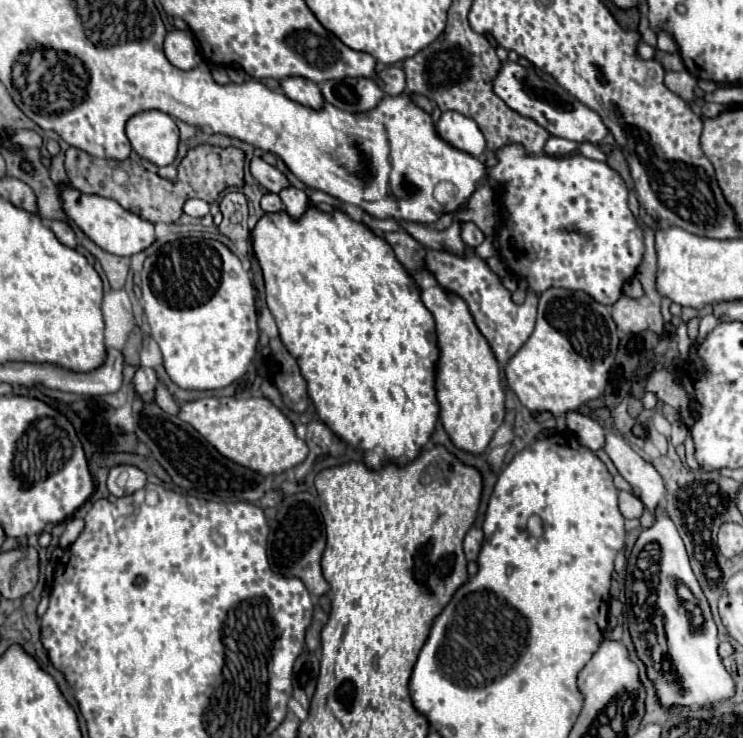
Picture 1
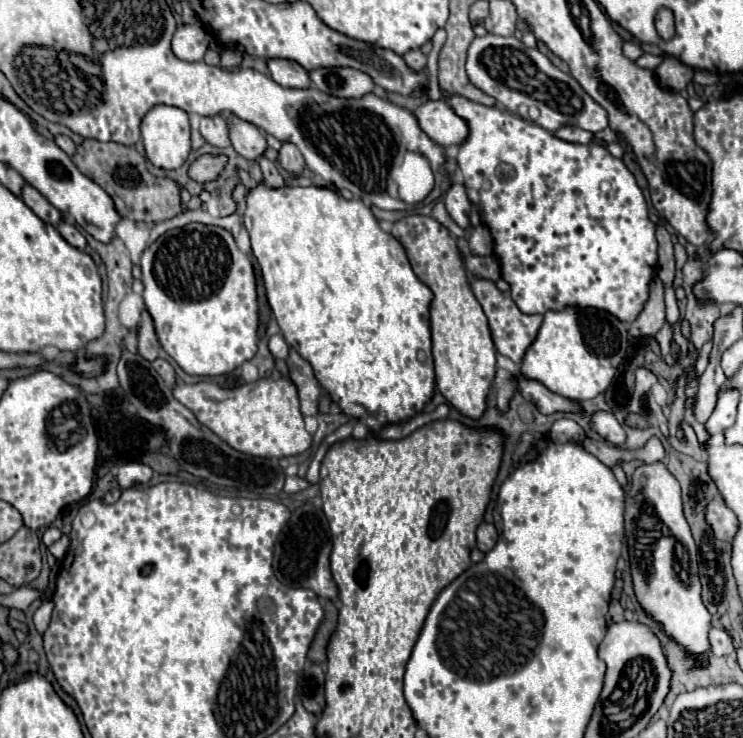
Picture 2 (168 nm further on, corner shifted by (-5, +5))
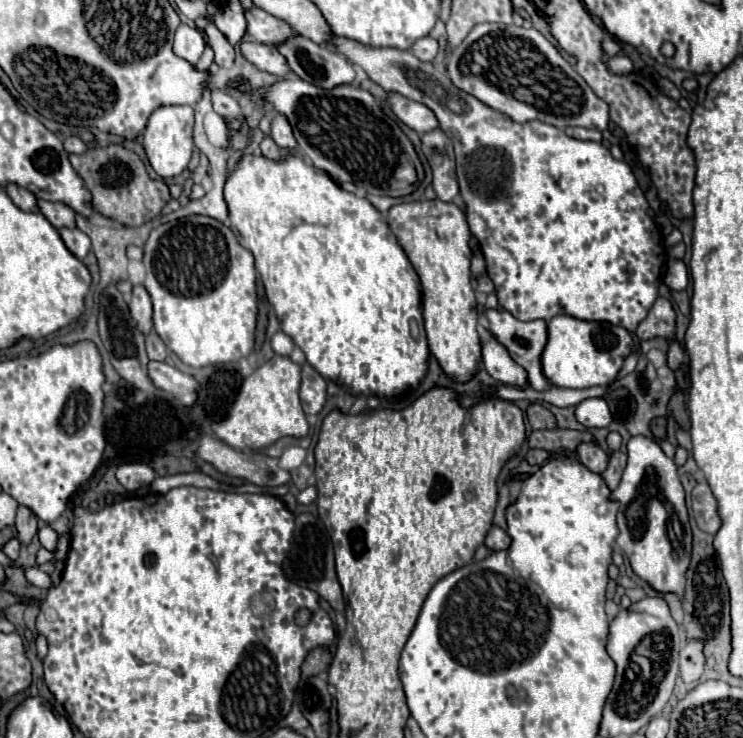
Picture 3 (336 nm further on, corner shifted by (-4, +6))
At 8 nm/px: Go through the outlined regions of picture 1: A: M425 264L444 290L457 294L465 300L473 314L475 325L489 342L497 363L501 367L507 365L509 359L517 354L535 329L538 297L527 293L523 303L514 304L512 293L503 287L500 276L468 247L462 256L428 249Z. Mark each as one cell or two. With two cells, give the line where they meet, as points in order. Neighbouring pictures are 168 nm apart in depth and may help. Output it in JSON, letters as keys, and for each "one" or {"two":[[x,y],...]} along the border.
{"A":"one"}

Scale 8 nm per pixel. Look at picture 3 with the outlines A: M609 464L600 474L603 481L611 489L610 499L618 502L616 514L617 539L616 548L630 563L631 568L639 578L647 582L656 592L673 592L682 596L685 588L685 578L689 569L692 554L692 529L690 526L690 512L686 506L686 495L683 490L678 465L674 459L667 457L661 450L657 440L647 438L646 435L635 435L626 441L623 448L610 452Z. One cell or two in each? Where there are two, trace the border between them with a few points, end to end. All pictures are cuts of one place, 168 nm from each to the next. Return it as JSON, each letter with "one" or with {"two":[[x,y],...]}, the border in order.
{"A":{"two":[[624,448],[626,464],[620,481],[611,491]]}}

